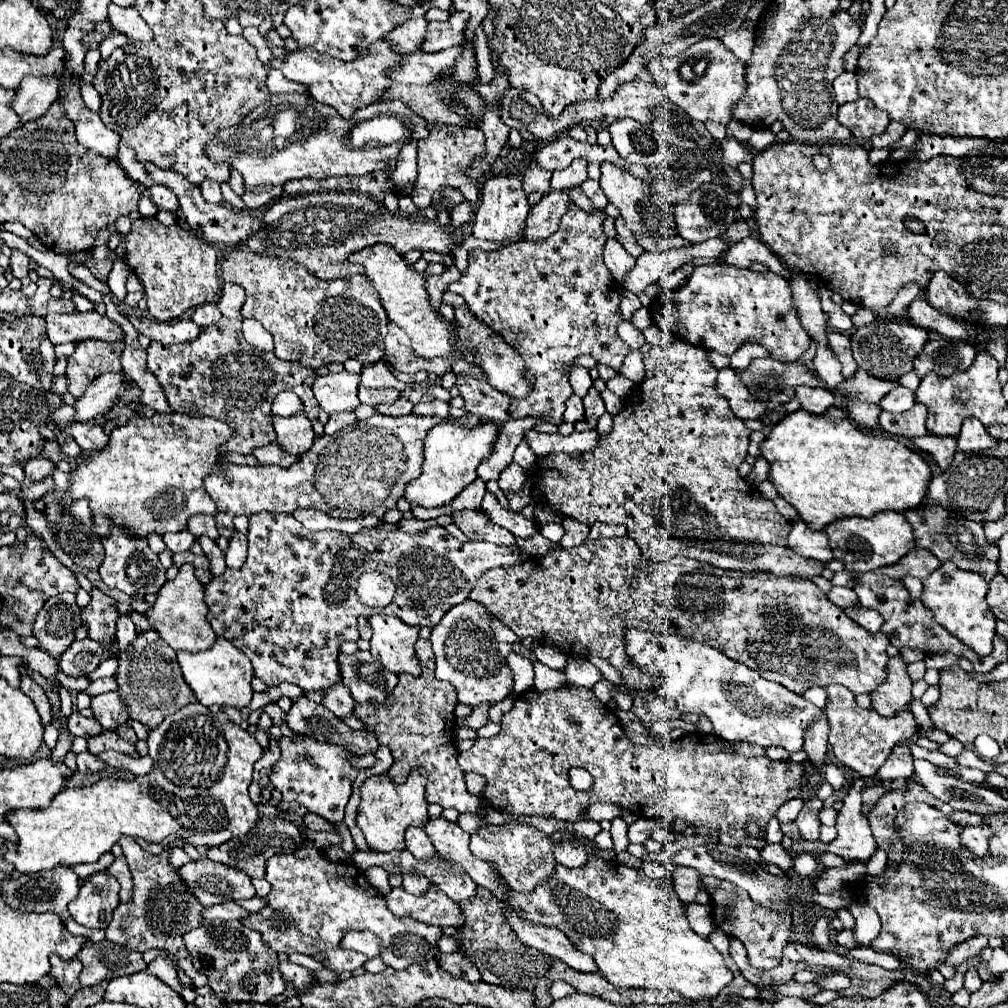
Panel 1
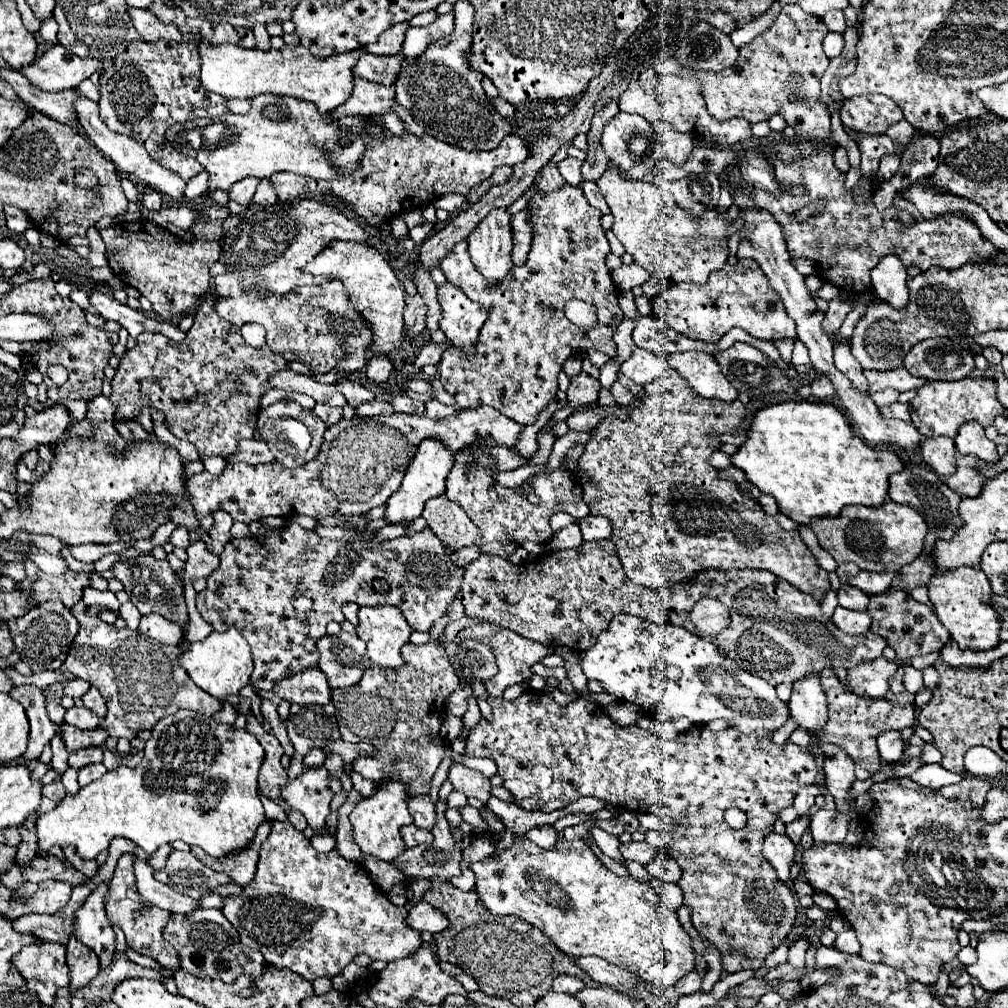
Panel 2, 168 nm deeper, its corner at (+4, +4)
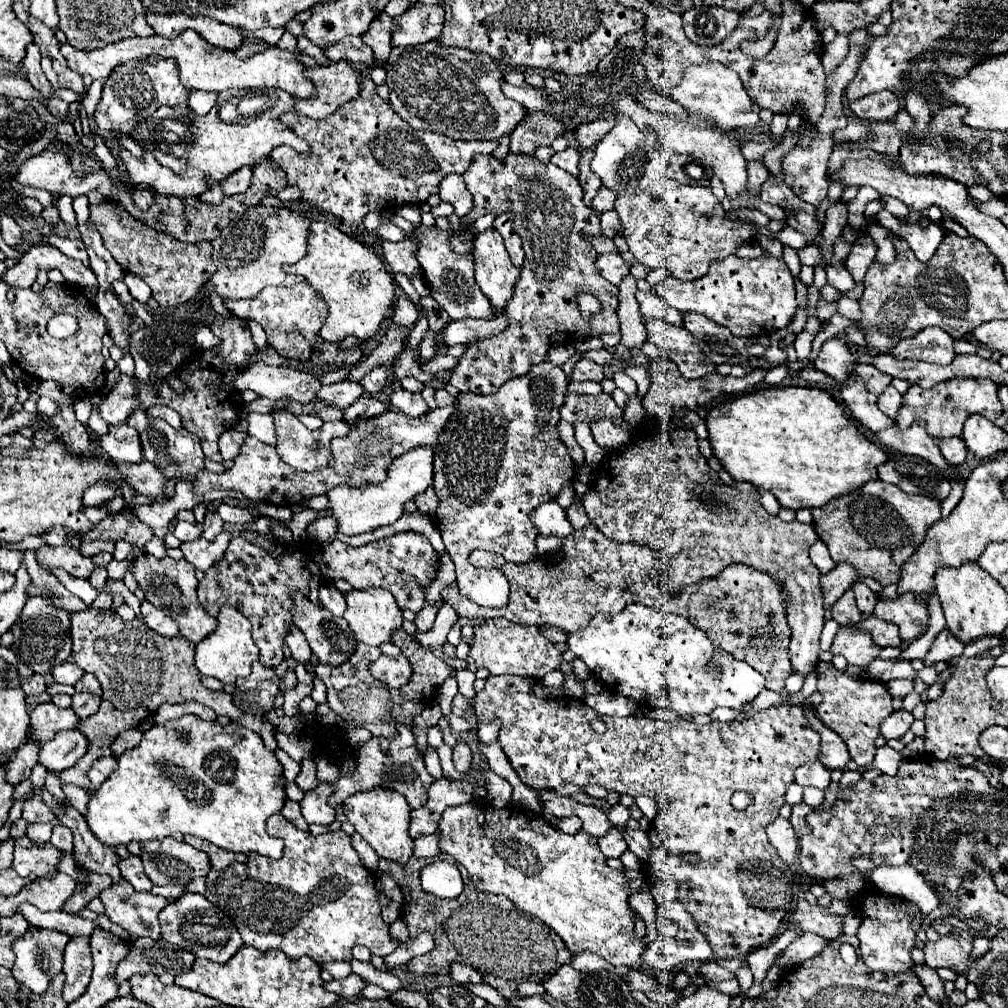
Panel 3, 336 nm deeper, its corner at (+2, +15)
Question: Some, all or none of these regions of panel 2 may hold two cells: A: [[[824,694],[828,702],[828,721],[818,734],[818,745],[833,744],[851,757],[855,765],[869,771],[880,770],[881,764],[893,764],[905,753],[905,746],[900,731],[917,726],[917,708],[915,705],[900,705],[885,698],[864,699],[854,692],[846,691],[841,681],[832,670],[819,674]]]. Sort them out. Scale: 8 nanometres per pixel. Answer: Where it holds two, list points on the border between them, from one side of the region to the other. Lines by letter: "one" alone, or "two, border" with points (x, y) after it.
A: two, border (899, 732), (897, 730), (886, 730), (877, 737), (876, 745), (882, 762)

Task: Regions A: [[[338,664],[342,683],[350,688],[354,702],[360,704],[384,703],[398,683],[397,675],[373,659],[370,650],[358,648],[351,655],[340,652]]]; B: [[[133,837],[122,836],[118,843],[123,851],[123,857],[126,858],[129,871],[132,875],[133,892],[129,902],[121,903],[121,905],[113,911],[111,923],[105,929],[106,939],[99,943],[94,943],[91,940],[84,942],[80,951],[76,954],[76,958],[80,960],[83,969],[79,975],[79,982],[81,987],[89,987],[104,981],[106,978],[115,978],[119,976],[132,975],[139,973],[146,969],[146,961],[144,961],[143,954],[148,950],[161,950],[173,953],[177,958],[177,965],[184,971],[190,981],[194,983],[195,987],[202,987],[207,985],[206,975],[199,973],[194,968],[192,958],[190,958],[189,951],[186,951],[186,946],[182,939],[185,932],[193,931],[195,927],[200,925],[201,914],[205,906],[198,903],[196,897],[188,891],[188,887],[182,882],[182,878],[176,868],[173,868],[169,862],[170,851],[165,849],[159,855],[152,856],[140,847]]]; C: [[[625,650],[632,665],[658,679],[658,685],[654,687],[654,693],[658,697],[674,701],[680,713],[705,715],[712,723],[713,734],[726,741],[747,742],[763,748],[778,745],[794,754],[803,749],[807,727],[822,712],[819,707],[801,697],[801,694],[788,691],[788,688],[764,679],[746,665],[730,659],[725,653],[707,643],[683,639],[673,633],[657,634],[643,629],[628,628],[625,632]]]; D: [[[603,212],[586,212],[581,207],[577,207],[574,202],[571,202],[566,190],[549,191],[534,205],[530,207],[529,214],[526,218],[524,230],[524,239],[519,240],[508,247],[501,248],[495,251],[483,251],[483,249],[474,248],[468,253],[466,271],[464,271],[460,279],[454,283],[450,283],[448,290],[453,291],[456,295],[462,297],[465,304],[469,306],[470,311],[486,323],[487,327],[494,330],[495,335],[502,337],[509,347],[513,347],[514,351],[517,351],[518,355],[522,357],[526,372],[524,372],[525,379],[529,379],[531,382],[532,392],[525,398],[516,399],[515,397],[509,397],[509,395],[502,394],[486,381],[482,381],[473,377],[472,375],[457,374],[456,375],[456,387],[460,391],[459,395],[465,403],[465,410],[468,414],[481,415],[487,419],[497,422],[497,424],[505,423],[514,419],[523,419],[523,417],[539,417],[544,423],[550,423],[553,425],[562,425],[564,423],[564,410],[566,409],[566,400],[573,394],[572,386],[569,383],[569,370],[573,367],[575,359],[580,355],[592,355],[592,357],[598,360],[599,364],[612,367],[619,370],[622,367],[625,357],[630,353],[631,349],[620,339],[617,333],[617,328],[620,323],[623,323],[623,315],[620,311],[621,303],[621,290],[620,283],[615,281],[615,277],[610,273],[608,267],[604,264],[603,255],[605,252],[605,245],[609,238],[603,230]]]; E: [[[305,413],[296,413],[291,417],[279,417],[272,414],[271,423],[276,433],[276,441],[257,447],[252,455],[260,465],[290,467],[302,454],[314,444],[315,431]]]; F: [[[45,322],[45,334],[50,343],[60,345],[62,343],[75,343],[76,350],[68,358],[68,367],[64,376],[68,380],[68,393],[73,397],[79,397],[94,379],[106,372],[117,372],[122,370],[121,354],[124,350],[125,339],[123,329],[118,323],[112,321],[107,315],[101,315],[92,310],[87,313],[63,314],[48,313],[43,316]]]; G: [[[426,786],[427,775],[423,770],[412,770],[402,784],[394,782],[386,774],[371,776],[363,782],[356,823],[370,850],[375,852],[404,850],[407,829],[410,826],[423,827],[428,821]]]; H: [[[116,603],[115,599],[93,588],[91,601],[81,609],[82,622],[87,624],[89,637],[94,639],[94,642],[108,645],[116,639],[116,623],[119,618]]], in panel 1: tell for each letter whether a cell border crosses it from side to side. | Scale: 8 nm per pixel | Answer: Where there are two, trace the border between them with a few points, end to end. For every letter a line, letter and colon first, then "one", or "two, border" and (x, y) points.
A: one
B: two, border (105, 940), (107, 939), (137, 950), (142, 954)
C: one
D: two, border (570, 201), (567, 209), (559, 219), (558, 228), (548, 238), (541, 241), (524, 239)
E: two, border (274, 442), (277, 442), (285, 450), (298, 458)
F: two, border (121, 341), (101, 341), (88, 338), (76, 344)
G: one
H: one

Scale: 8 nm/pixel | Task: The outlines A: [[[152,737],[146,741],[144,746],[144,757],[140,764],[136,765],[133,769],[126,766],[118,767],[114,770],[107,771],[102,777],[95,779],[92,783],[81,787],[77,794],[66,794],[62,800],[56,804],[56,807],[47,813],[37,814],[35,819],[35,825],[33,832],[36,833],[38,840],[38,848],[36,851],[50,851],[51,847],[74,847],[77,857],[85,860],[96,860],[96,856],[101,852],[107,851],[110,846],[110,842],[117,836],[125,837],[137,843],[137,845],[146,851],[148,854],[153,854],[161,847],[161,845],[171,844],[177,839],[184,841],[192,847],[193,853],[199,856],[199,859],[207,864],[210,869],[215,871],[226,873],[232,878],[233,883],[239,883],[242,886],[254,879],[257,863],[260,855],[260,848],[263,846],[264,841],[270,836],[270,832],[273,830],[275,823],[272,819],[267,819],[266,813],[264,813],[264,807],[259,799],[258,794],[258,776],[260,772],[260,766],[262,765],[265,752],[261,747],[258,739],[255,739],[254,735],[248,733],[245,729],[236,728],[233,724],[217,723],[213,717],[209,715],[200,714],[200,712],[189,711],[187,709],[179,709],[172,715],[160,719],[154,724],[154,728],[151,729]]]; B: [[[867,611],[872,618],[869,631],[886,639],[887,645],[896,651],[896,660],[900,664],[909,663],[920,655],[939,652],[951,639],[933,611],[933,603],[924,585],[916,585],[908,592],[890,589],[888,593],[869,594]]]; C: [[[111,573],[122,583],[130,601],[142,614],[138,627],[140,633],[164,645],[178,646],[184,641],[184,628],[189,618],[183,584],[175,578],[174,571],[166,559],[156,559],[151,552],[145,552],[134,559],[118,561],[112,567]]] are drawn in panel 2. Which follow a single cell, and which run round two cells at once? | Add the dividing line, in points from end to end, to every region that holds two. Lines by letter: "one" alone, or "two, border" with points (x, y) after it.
A: two, border (267, 819), (257, 827), (249, 843), (237, 851), (212, 856), (202, 848), (192, 849)
B: two, border (906, 593), (919, 601), (932, 608)
C: two, border (142, 614), (157, 612), (173, 619), (183, 628)

